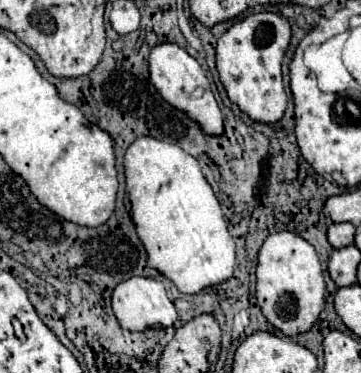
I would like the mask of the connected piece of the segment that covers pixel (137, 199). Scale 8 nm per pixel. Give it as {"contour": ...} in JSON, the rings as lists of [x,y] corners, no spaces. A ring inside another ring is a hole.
{"contour":[[[152,136],[136,138],[124,154],[124,176],[126,192],[132,206],[132,222],[138,238],[148,252],[148,266],[156,268],[168,280],[176,284],[182,294],[196,294],[206,286],[214,286],[232,278],[236,264],[234,238],[228,232],[220,204],[206,182],[196,158],[186,154],[180,146],[156,140]]]}

